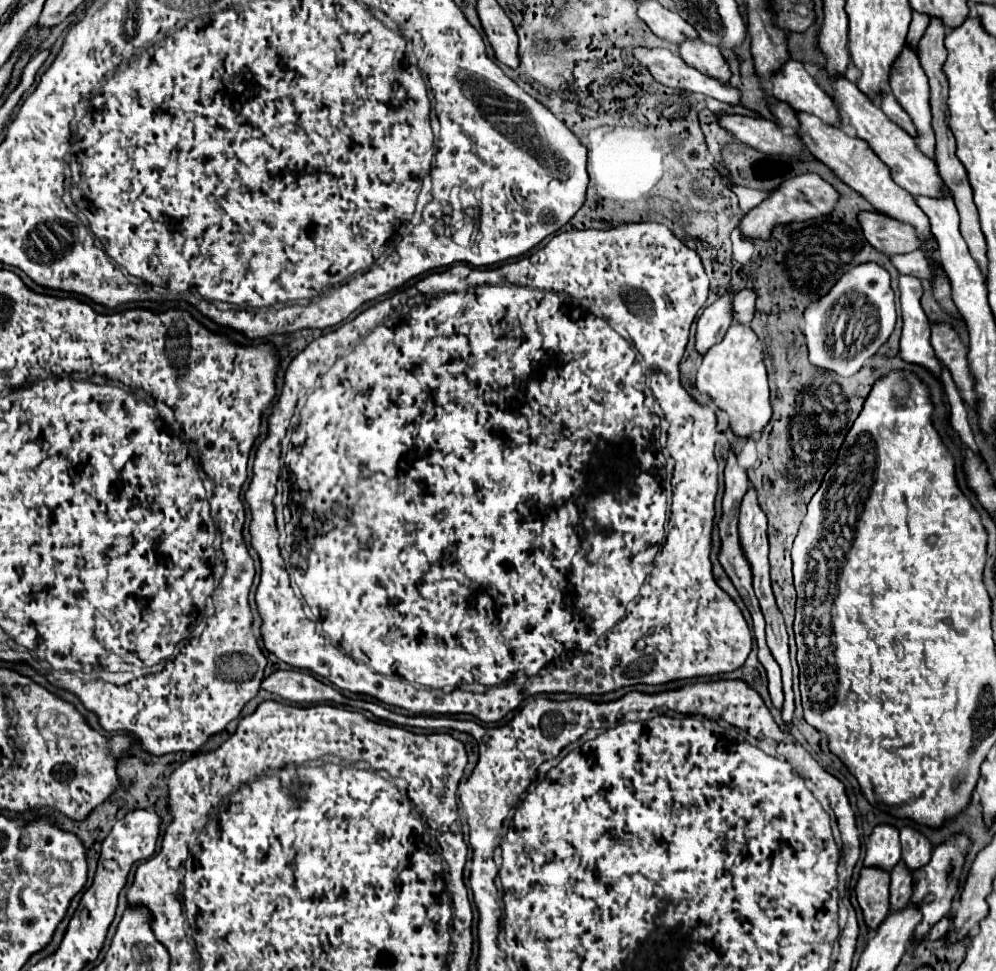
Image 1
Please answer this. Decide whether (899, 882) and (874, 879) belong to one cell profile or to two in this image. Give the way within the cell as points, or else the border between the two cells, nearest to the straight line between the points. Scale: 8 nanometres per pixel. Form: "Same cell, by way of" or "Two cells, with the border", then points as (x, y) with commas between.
Two cells, with the border (889, 873), (889, 901), (891, 913)

